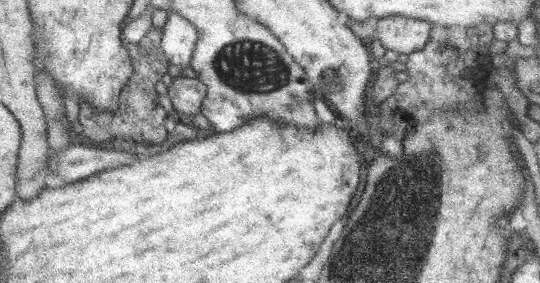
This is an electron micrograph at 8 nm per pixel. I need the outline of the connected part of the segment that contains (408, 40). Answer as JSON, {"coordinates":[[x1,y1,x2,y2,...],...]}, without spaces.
{"coordinates":[[388,16,379,19,378,34,383,45,400,55,422,51,431,39,434,24,407,16]]}

